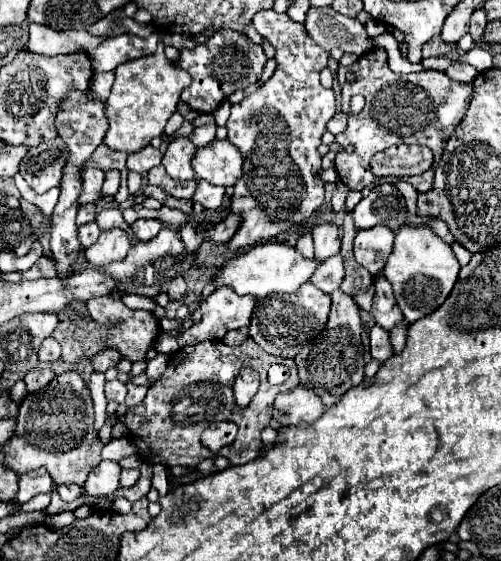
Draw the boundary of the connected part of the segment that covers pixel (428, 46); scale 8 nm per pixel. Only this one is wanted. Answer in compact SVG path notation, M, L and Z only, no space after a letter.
M436 36L434 40L428 40L424 46L422 46L422 58L430 58L430 56L446 56L450 54L452 50L456 48L456 44L446 44L442 42L440 36Z

